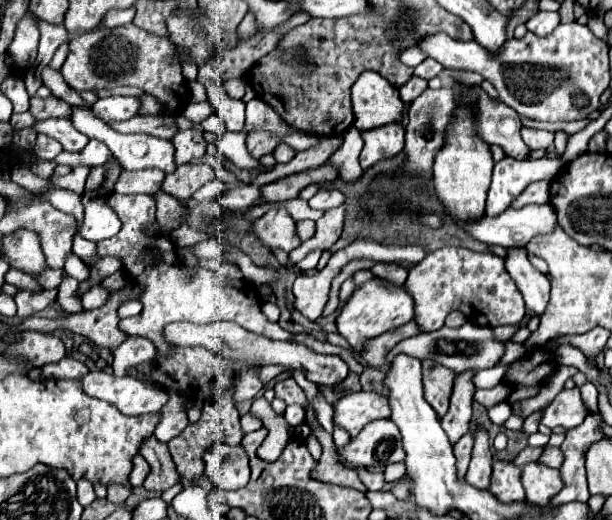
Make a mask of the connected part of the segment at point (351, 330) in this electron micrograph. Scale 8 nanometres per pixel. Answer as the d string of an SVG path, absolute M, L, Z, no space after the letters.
M373 276L365 284L361 284L349 302L343 306L339 318L337 318L337 332L349 340L349 344L359 352L363 342L367 338L379 336L387 330L393 330L397 326L403 326L413 320L415 314L415 302L413 296L405 290L405 284L395 284L385 278Z

